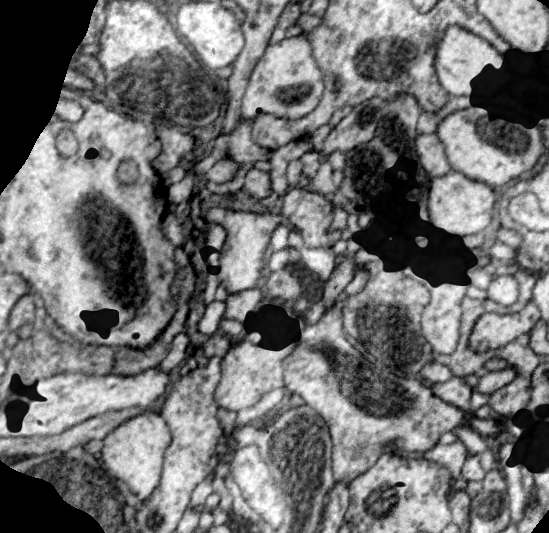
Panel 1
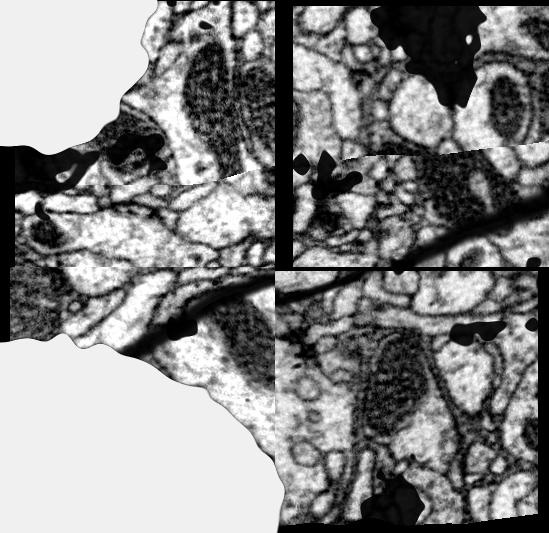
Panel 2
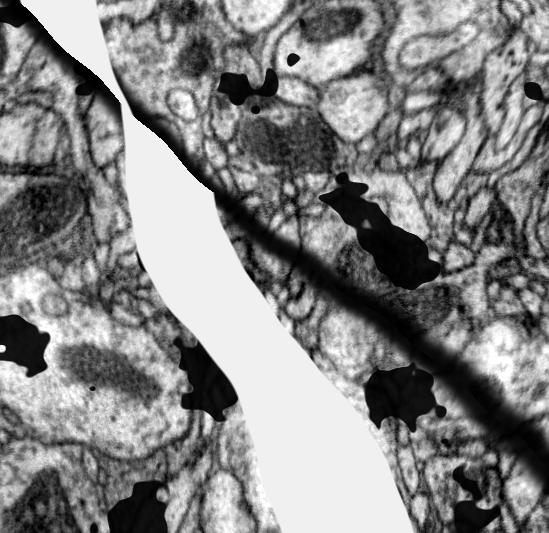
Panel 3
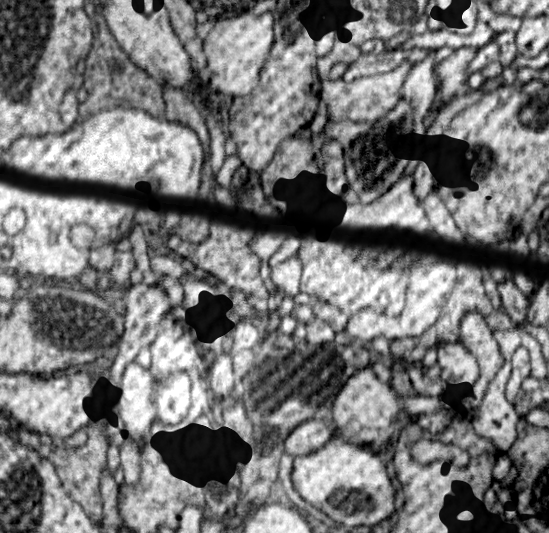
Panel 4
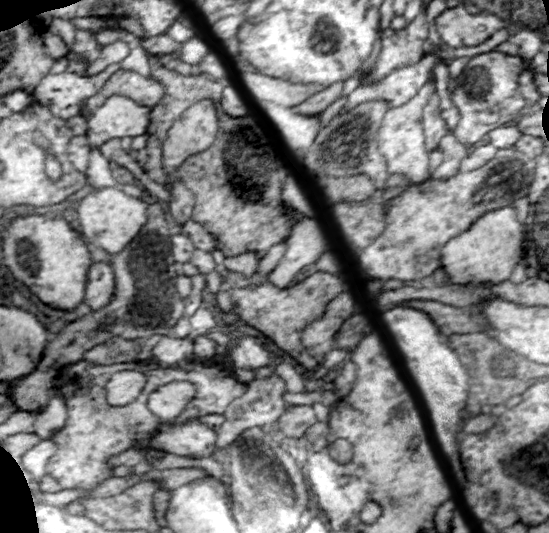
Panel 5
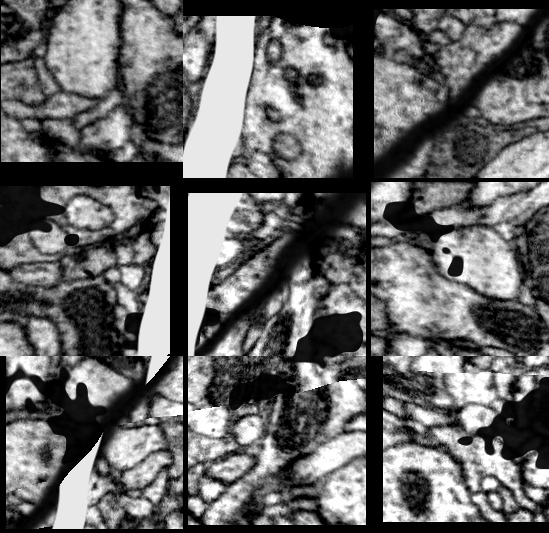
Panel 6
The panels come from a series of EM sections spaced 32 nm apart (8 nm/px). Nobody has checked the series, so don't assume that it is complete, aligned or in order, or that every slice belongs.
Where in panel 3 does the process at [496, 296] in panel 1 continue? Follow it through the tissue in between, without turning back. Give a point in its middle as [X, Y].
[443, 136]

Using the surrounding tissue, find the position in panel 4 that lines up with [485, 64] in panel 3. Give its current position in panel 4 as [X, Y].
[476, 422]

